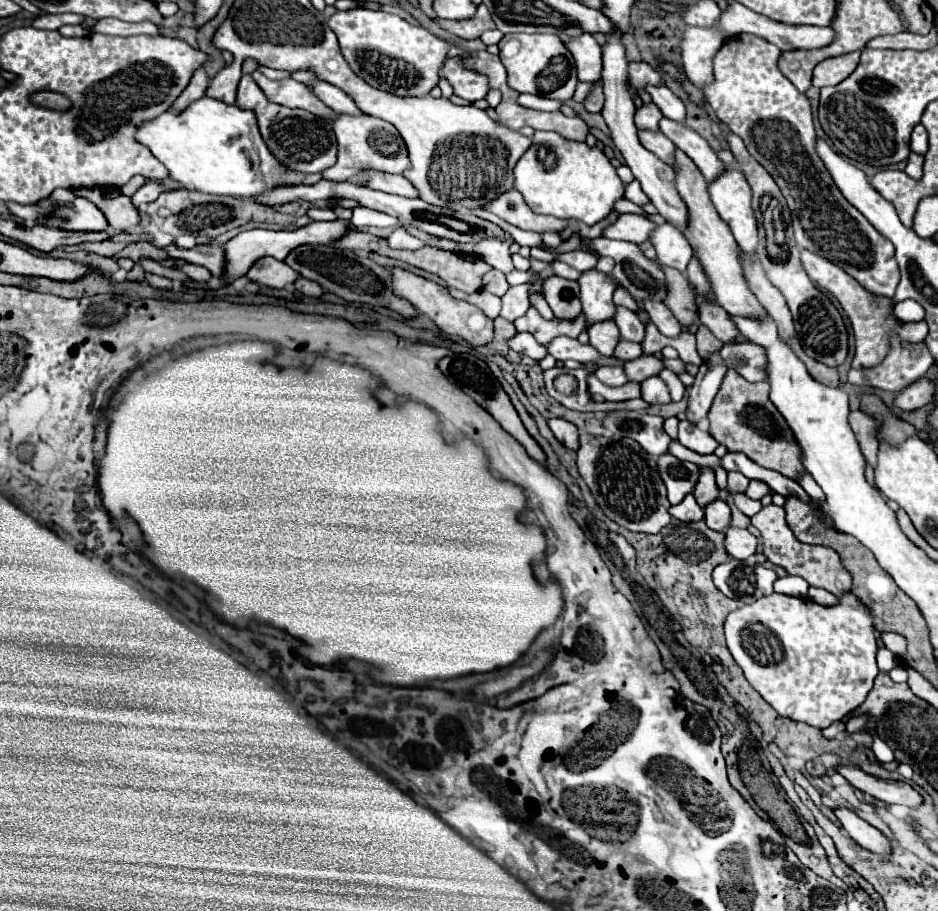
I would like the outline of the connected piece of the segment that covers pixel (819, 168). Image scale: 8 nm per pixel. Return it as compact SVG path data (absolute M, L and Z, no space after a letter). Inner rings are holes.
M736 35L714 55L714 81L704 85L716 117L736 133L750 155L774 177L790 211L798 247L814 251L852 275L868 293L892 297L900 281L894 245L882 237L834 187L814 151L816 131L810 101L778 69L780 49L756 35Z

